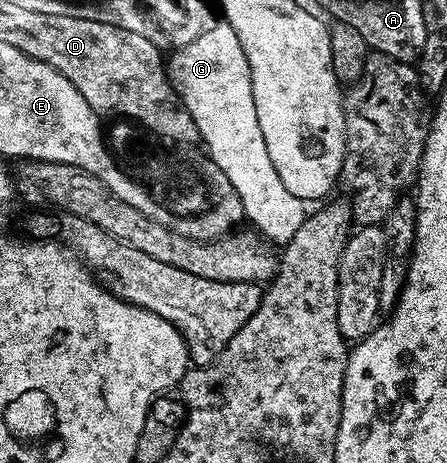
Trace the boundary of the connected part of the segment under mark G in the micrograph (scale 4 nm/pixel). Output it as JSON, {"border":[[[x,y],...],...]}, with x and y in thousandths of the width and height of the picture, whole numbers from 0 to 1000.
{"border":[[[488,45],[452,80],[425,89],[425,97],[391,104],[374,130],[374,149],[383,175],[398,190],[409,231],[425,244],[441,270],[452,313],[465,322],[472,359],[497,365],[497,374],[523,400],[537,428],[537,445],[566,492],[611,529],[633,529],[667,503],[676,477],[685,469],[682,432],[658,425],[631,400],[631,382],[622,382],[622,365],[613,365],[613,348],[604,348],[604,330],[595,330],[595,302],[586,298],[586,279],[577,270],[577,235],[568,235],[568,192],[559,166],[559,132],[550,132],[550,114],[541,106],[537,73],[515,48]]]}

